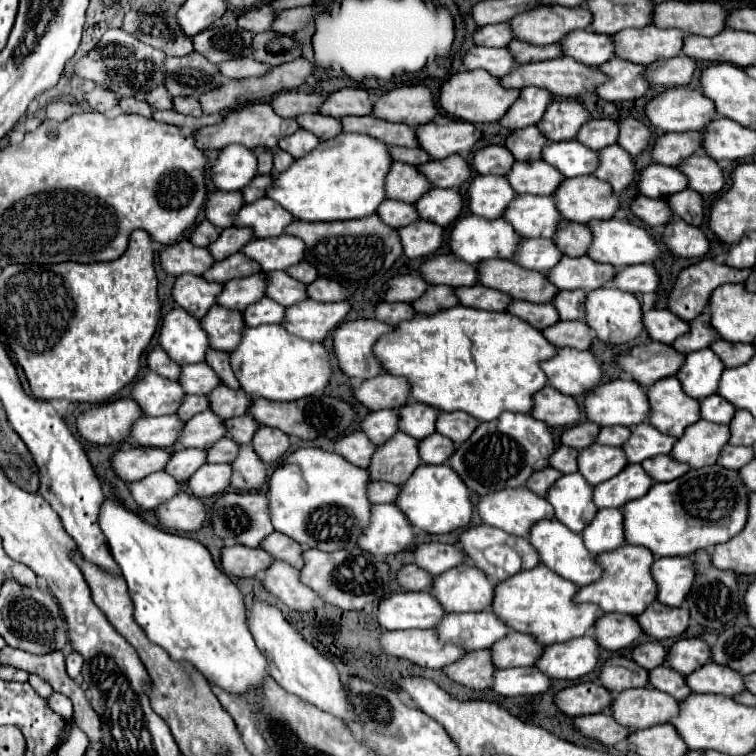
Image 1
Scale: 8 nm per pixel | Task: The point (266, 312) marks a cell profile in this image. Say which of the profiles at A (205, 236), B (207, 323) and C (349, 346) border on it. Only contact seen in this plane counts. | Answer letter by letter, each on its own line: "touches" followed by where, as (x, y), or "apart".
A: apart
B: touches (242, 319)
C: apart

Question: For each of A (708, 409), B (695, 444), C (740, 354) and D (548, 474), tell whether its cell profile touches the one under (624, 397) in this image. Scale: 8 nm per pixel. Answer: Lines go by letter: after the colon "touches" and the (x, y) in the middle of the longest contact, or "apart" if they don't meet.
A: apart
B: apart
C: apart
D: apart

